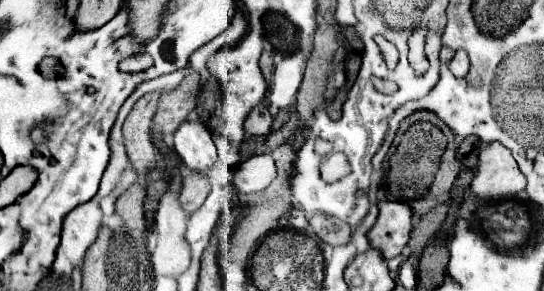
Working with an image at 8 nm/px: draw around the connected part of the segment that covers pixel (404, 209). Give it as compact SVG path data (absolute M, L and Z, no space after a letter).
M378 202L378 220L368 232L370 248L390 260L402 252L412 230L412 210L402 202Z

